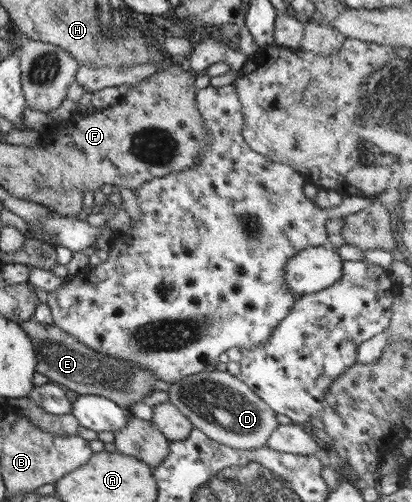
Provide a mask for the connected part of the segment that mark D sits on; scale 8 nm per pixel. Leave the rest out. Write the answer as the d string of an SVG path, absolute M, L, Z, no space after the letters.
M203 370L172 383L166 390L167 400L189 420L192 429L199 430L213 442L236 450L260 448L278 426L276 413L260 400L239 378L225 372Z

